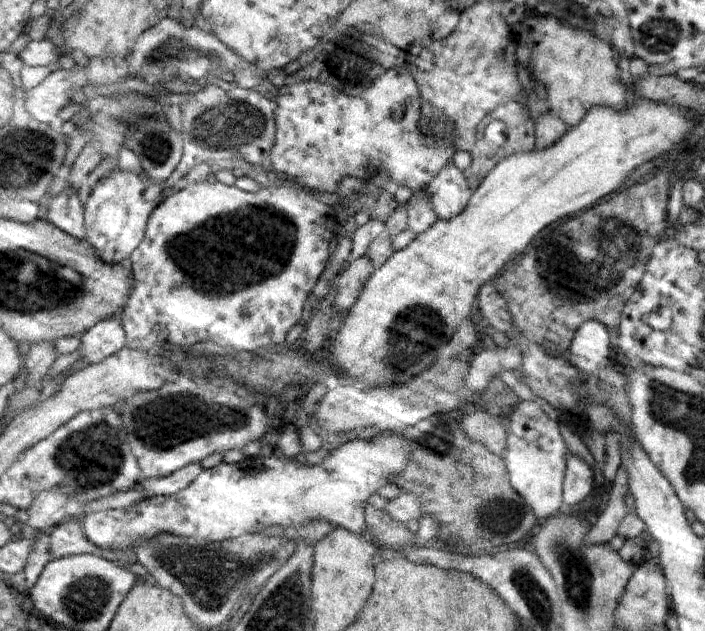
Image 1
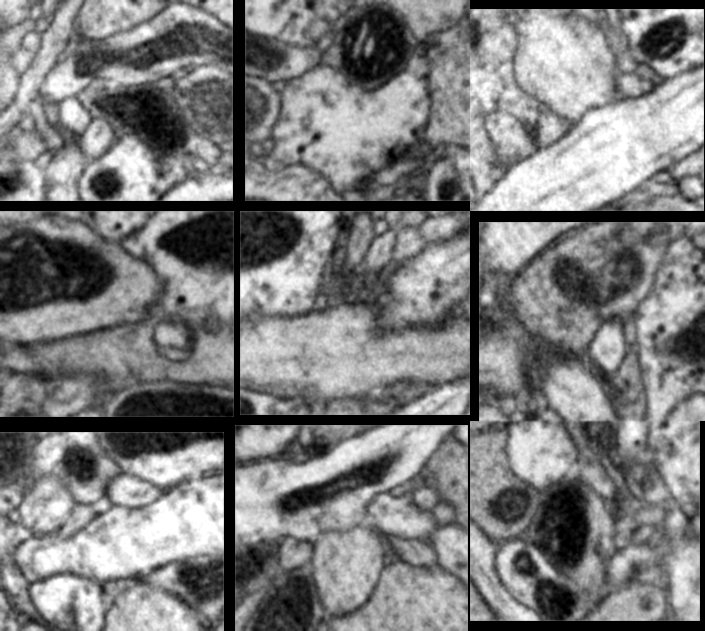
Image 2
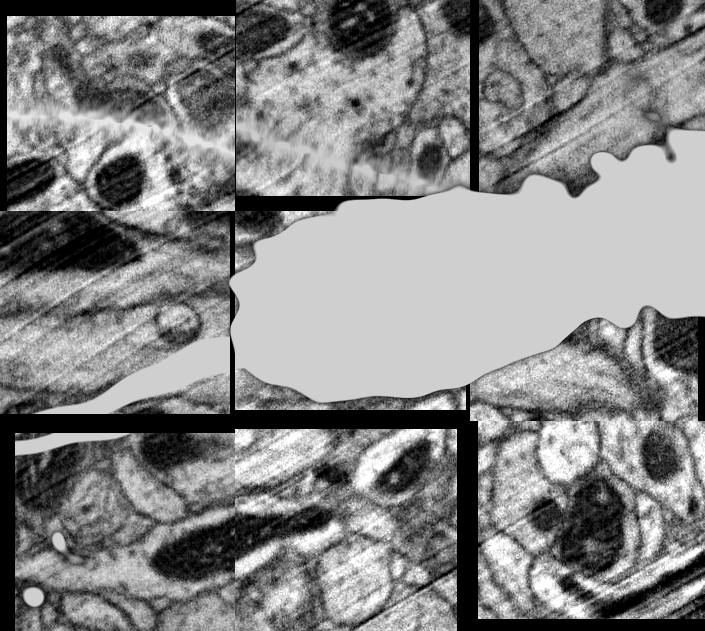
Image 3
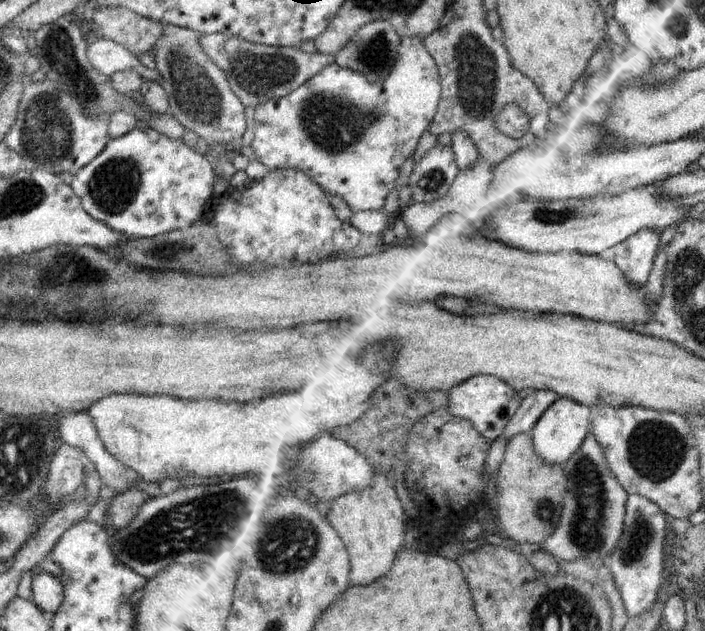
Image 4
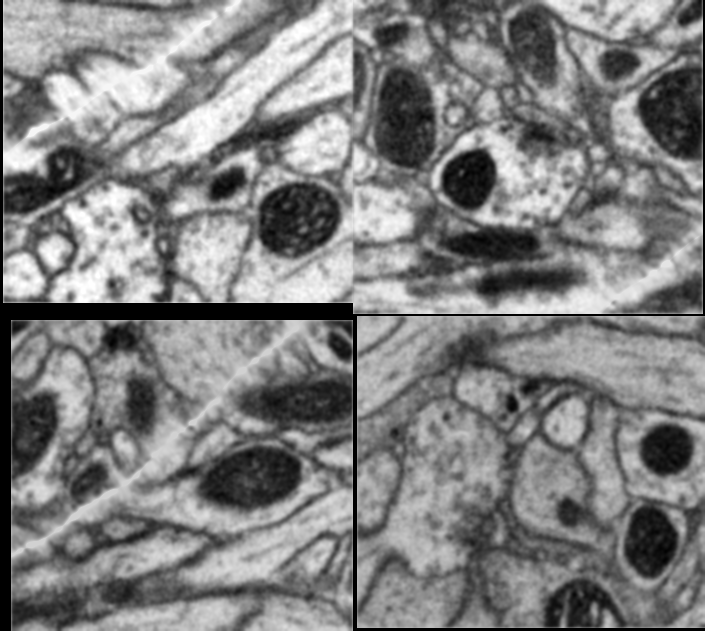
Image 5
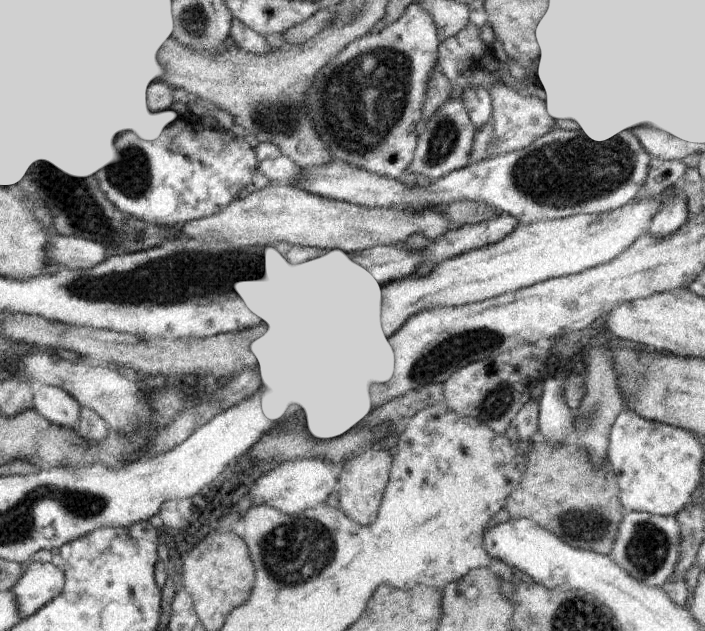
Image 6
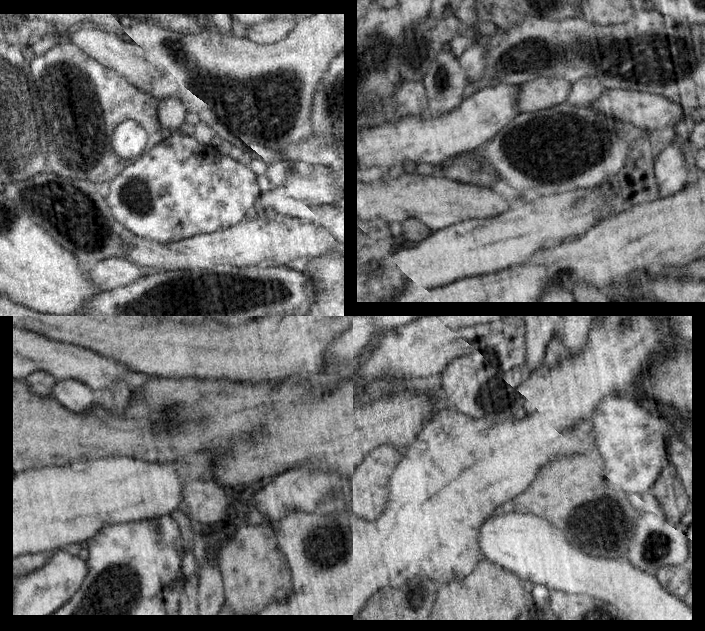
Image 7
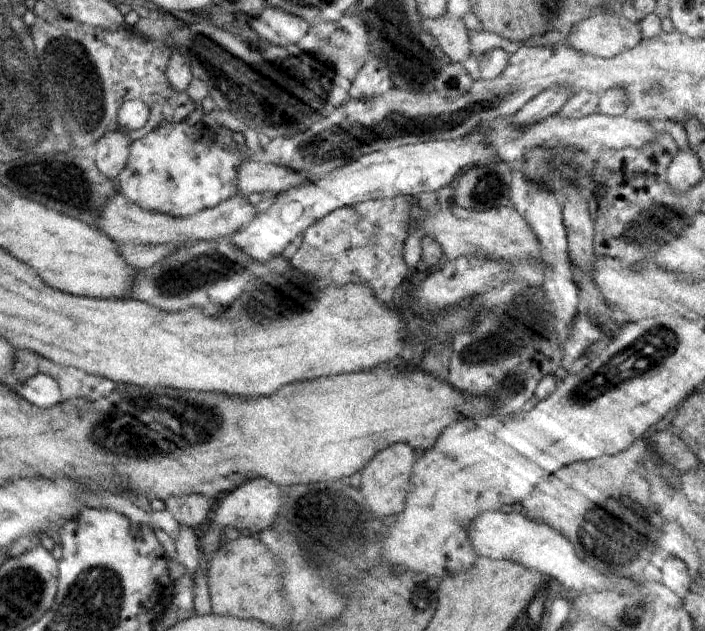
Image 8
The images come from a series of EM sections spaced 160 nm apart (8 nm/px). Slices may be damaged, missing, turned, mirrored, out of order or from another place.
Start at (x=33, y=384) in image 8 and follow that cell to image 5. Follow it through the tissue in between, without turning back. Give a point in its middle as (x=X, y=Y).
(x=62, y=89)

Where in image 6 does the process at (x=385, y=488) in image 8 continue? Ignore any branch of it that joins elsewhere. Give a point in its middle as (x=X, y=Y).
(x=361, y=486)

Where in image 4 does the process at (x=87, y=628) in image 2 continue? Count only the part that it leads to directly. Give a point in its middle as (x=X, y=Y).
(x=47, y=593)

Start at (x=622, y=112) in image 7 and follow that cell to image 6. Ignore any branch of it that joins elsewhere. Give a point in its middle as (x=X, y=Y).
(x=664, y=138)

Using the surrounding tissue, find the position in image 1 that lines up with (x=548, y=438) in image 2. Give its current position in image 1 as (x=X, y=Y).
(x=553, y=448)

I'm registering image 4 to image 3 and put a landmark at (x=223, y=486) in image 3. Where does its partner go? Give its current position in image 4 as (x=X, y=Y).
(x=189, y=463)

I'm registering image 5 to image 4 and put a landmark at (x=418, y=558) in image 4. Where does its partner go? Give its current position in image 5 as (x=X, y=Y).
(x=423, y=557)

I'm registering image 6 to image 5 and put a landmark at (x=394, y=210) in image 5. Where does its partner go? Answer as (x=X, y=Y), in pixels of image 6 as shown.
(x=51, y=207)

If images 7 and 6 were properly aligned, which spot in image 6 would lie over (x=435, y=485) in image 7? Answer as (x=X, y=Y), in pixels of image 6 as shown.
(x=437, y=486)

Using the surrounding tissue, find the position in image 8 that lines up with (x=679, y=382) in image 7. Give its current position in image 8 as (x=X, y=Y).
(x=704, y=404)

